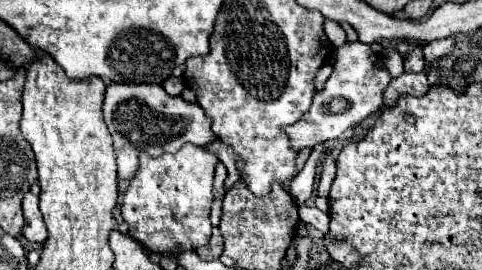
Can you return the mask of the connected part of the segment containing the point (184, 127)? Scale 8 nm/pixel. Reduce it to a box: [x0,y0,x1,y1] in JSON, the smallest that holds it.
[104,83,216,181]

